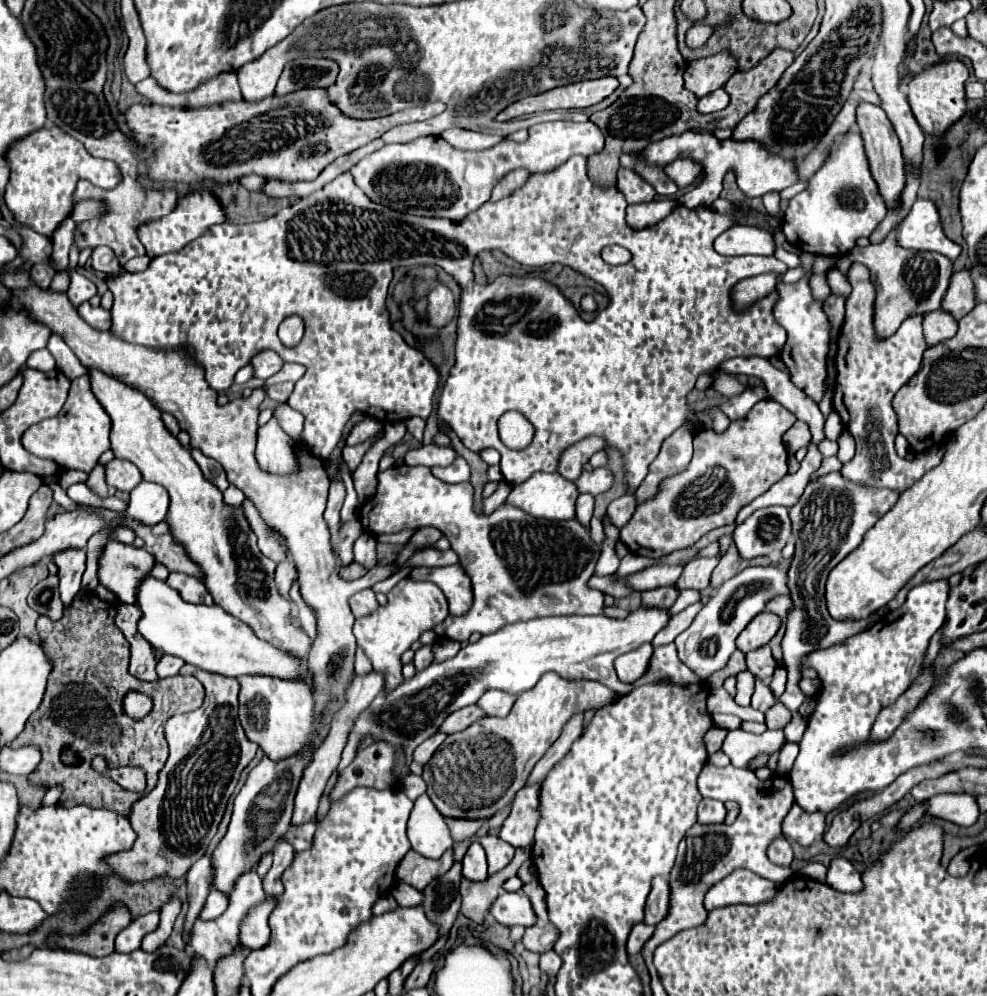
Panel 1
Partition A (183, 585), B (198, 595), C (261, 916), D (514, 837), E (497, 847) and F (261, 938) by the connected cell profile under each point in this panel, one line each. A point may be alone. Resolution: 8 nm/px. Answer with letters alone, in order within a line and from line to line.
A B
C F
D
E

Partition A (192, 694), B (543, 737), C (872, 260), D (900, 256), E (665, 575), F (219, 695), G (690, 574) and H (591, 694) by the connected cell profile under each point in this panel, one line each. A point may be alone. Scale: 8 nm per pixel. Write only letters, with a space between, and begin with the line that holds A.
A
B H
C D
E
F
G

